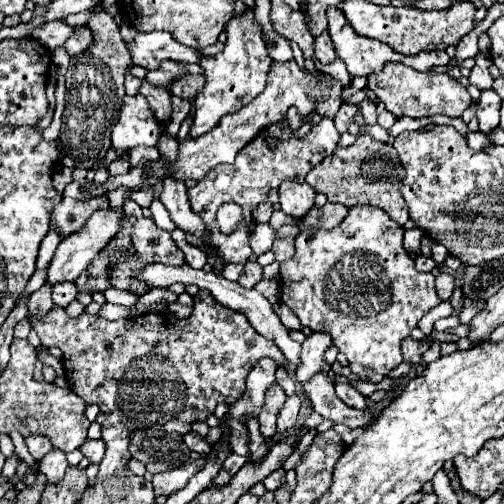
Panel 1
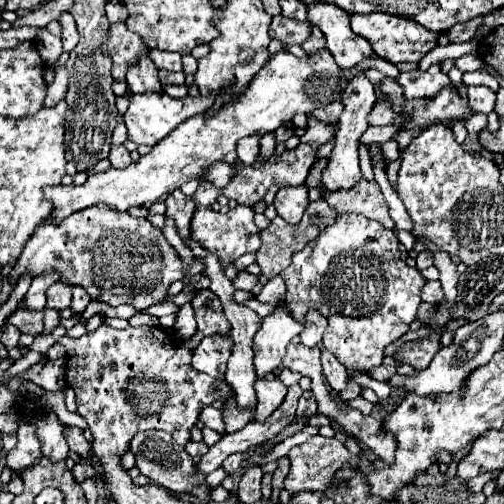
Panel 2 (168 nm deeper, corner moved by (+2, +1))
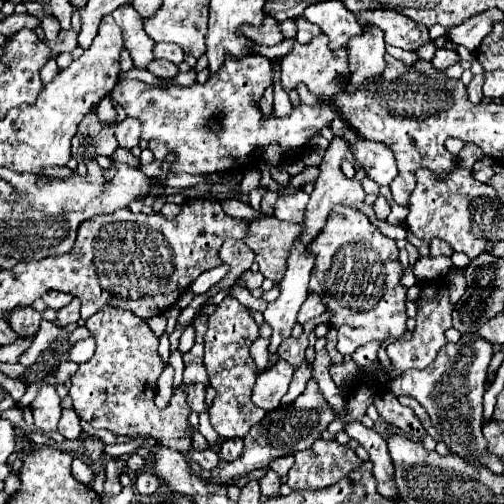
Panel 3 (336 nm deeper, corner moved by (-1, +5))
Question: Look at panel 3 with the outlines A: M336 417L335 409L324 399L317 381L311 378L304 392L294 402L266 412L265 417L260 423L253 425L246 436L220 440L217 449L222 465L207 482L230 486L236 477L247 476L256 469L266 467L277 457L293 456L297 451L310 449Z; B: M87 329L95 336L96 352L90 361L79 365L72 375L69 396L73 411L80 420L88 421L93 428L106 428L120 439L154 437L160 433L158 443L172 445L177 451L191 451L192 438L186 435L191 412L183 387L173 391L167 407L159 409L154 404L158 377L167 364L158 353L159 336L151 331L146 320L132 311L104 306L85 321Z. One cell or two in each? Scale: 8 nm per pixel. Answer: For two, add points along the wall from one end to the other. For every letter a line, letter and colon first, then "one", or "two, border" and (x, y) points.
A: two, border (243, 438), (241, 453), (236, 458), (222, 462)
B: one

